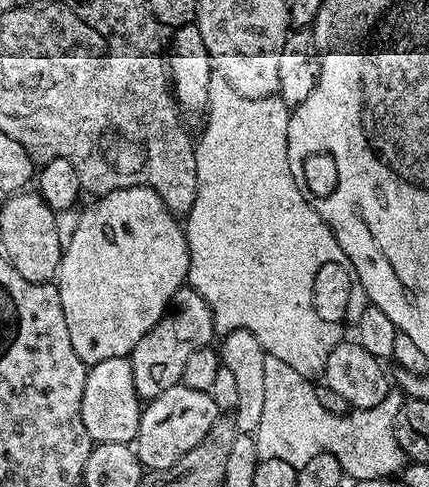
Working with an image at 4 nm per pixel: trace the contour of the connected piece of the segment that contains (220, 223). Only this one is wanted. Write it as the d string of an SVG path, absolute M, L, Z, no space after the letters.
M211 70L210 80L208 81L208 105L204 112L206 128L202 131L202 136L197 136L194 152L196 153L196 201L192 205L190 214L185 216L184 230L188 241L188 253L190 254L190 268L186 274L188 286L204 301L208 301L208 309L212 309L214 318L214 330L218 333L225 333L232 329L248 329L256 341L272 357L280 357L284 365L289 365L291 369L296 369L308 381L317 380L324 373L324 365L328 365L328 356L332 354L332 349L343 342L344 329L342 323L324 321L316 314L316 305L312 305L312 281L316 281L316 272L320 270L320 265L328 265L332 262L332 255L326 250L337 248L338 242L328 229L328 225L312 209L312 205L300 193L300 185L296 185L296 177L292 177L292 169L288 165L288 121L290 120L291 108L287 107L286 102L280 97L268 99L257 99L256 97L244 97L244 93L236 93L232 85L216 70Z

